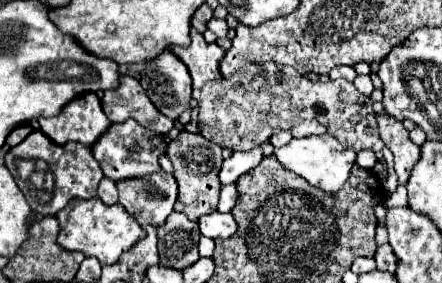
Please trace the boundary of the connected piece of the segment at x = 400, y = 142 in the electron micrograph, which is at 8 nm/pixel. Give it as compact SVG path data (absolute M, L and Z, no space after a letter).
M388 114L378 116L378 130L380 138L394 154L394 170L398 176L398 184L406 184L414 166L420 160L420 146L410 140L408 130L402 126L402 122Z

